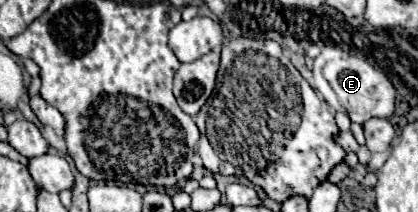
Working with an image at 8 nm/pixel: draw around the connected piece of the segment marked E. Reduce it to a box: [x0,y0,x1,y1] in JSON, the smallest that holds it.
[312,45,396,124]

